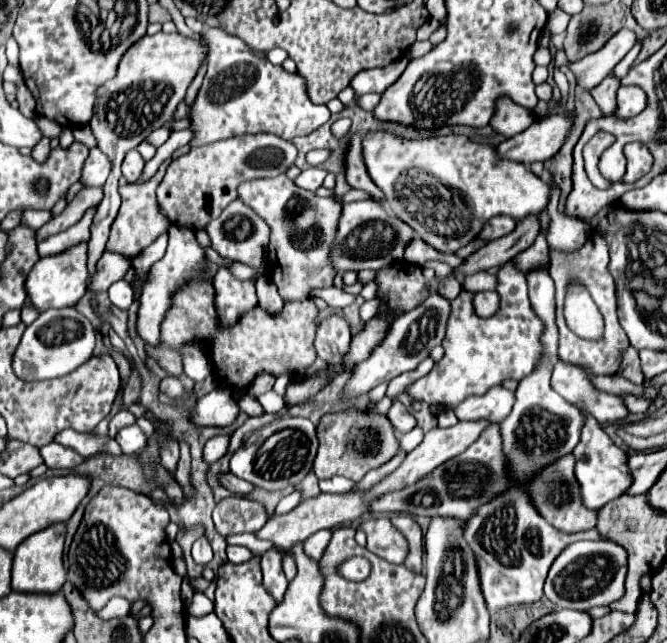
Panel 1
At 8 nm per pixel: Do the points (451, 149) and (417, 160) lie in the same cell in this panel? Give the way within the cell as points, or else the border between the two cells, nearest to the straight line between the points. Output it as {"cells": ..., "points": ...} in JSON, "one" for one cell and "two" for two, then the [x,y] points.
{"cells":"one","points":[[434,159]]}

